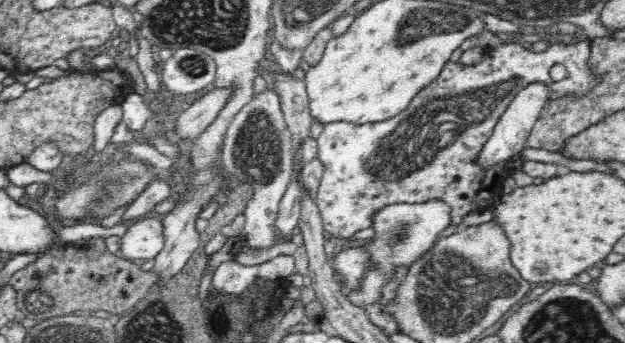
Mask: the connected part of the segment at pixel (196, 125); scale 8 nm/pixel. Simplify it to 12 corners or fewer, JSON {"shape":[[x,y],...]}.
{"shape":[[211,87],[178,115],[174,135],[193,141],[213,122],[232,92]]}

